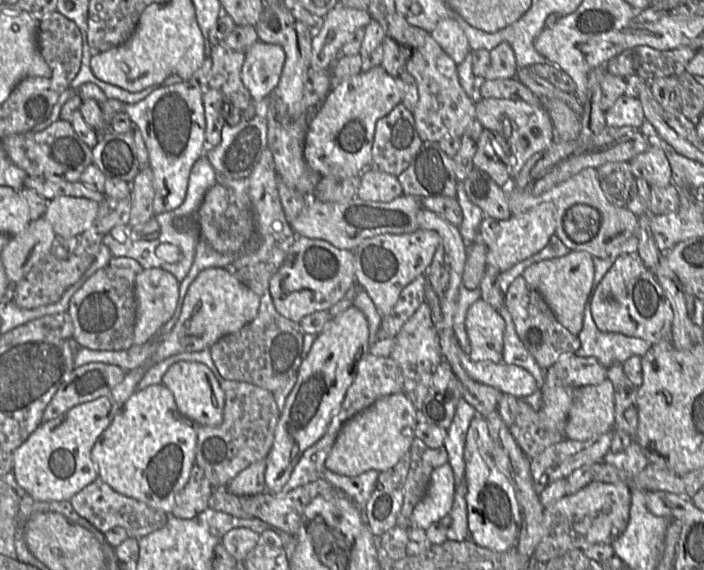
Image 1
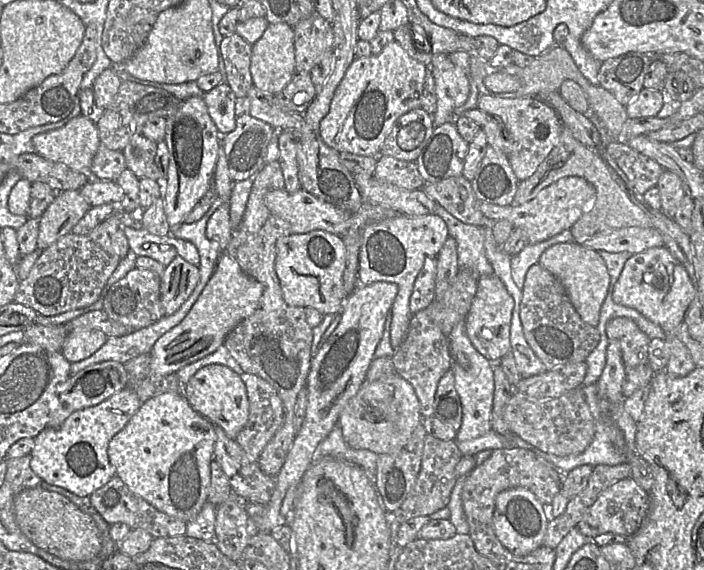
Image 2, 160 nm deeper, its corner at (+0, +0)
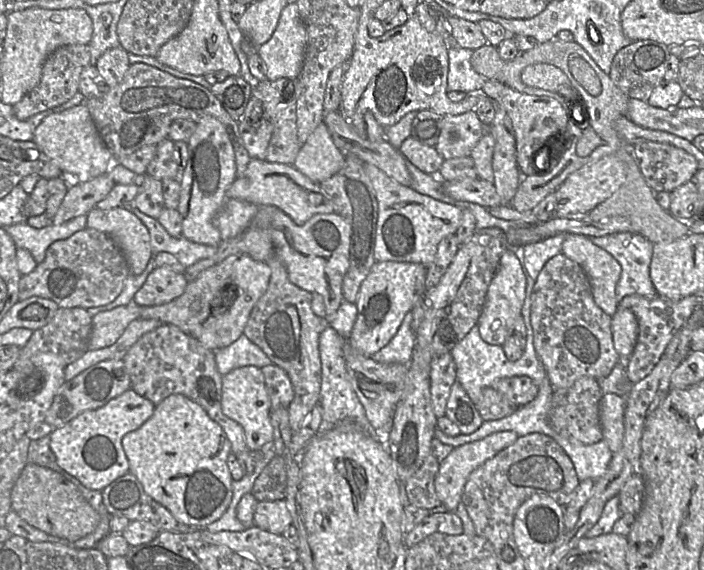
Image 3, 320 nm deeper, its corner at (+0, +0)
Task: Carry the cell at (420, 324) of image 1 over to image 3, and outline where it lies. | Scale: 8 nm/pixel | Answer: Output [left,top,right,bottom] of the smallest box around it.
[430,352,456,418]

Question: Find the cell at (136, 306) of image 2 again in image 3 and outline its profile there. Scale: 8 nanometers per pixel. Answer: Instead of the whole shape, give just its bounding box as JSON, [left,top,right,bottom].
[133,268,188,307]

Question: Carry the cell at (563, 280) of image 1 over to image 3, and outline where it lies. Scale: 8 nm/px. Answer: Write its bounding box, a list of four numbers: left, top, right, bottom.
[561,233,622,317]

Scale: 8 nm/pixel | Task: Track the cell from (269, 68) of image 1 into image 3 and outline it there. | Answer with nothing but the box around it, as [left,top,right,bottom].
[258,2,307,80]

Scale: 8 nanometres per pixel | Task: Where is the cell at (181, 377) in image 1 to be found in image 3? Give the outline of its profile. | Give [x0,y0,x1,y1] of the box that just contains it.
[221,366,273,450]

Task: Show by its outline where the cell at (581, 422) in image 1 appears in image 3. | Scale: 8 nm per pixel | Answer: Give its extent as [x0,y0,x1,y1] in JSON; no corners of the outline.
[611,309,638,359]

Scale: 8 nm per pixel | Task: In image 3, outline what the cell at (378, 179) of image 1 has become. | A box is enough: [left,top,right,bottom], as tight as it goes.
[399,137,445,175]

